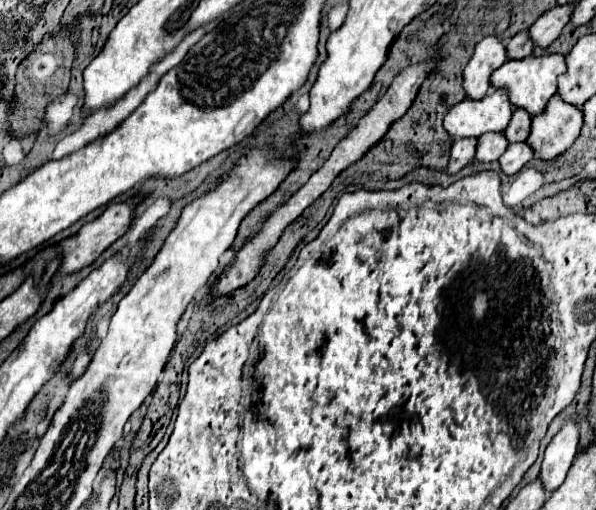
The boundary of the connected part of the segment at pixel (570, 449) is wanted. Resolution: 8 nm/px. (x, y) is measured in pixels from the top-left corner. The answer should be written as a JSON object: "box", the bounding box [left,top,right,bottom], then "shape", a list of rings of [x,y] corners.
{"box":[538,421,578,493],"shape":[[[570,421],[550,441],[542,459],[542,469],[538,477],[542,479],[546,493],[556,491],[564,483],[576,453],[578,453],[578,429],[576,423]]]}

